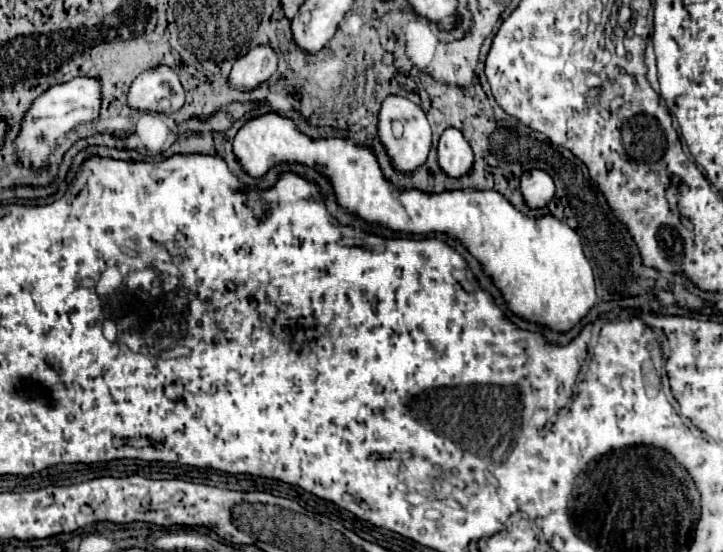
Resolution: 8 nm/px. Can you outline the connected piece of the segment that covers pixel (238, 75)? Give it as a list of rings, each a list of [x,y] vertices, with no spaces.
[[[268,46],[252,48],[244,58],[238,58],[230,70],[228,86],[240,92],[254,90],[256,86],[264,84],[276,70],[278,56]]]

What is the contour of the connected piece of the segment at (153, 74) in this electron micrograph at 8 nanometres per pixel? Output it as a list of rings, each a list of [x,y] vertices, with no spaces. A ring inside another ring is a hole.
[[[168,66],[142,72],[128,92],[128,106],[140,112],[172,114],[184,104],[184,88]]]

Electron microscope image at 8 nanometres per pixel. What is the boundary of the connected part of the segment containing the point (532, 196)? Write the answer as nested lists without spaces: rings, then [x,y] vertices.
[[[528,170],[520,180],[520,192],[528,208],[544,208],[554,198],[554,182],[544,170]]]

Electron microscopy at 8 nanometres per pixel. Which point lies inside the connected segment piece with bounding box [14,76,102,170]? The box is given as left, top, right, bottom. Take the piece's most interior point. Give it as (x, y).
(57, 111)

